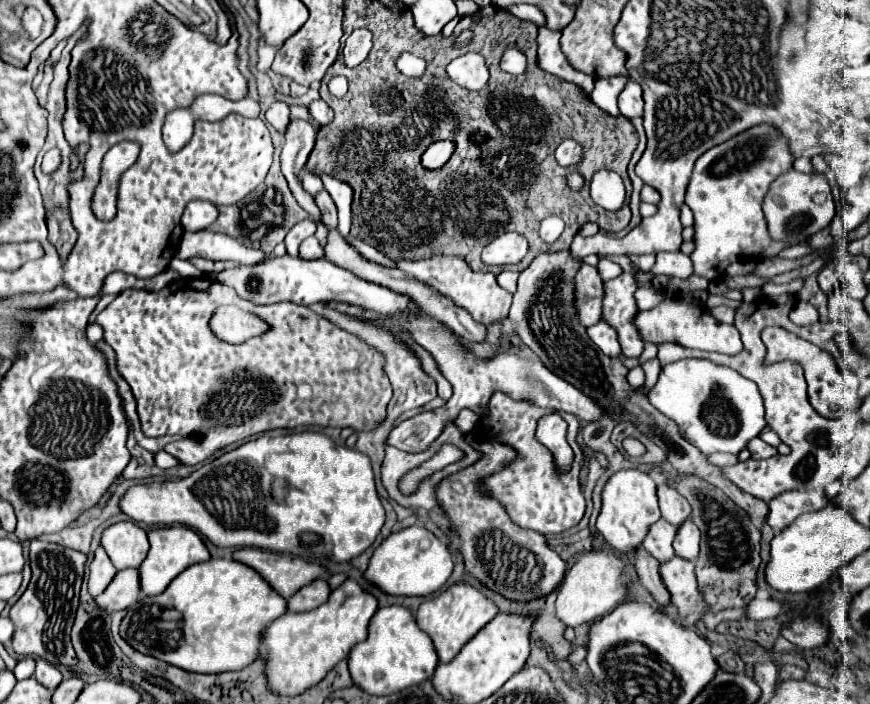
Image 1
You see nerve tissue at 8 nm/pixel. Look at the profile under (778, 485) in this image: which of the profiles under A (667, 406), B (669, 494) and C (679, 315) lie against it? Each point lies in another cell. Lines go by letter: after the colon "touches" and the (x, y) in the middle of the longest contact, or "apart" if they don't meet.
A: touches (746, 379)
B: apart
C: touches (710, 351)

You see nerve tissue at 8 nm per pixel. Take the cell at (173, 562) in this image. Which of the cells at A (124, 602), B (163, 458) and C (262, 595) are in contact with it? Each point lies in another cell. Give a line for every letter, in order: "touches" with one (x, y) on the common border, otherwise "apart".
A: touches (139, 581)
B: apart
C: touches (174, 578)

